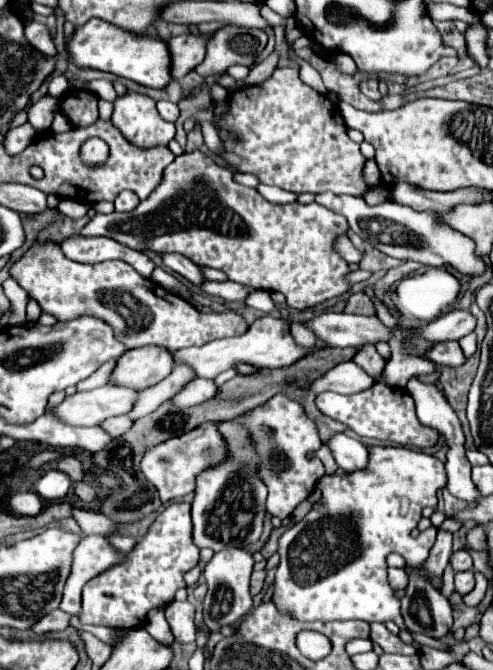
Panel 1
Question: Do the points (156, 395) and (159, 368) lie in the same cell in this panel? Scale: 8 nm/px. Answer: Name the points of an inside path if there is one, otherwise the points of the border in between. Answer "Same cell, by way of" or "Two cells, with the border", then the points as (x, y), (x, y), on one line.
Two cells, with the border (139, 391), (143, 391), (148, 387), (153, 387), (156, 383), (162, 381), (162, 379), (165, 379), (168, 375), (170, 375), (176, 363)

